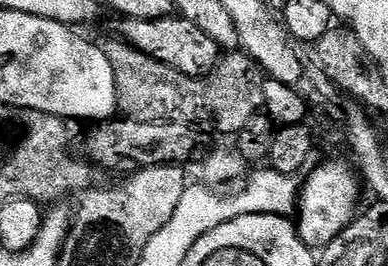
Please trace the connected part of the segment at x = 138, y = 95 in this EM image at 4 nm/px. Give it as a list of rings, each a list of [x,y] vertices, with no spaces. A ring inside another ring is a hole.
[[[118,37],[104,42],[102,49],[113,67],[118,114],[135,122],[183,123],[195,129],[204,127],[207,131],[234,136],[249,122],[249,117],[264,110],[265,72],[246,53],[224,54],[208,75],[198,79],[169,69],[169,65],[141,53]]]

